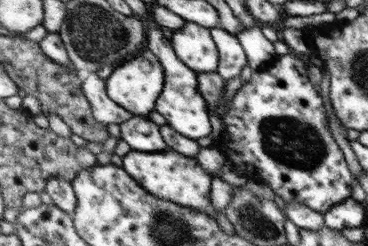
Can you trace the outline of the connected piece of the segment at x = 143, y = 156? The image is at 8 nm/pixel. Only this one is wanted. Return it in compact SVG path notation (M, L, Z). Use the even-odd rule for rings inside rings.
M130 150L123 156L122 167L152 195L166 201L173 201L184 207L209 213L213 202L214 177L195 159L179 153L141 153Z

